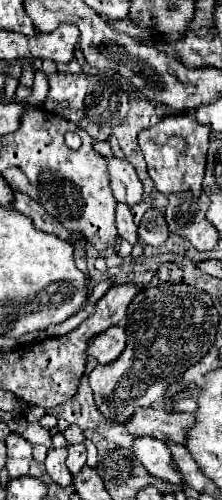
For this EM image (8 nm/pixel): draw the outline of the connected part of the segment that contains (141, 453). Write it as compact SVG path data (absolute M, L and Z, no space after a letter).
M137 438L133 442L133 452L139 462L157 478L169 484L185 484L177 466L173 466L171 450L165 442L159 442L159 438Z

